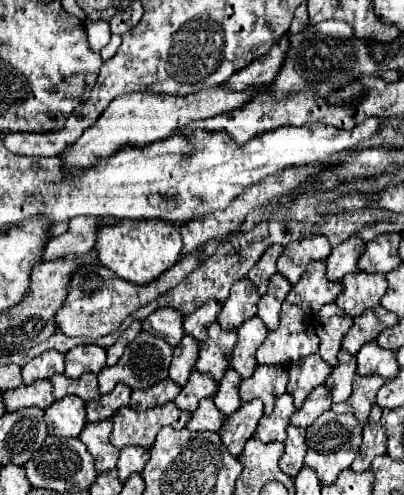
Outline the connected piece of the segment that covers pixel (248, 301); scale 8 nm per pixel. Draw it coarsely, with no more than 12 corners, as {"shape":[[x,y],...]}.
{"shape":[[239,279],[219,325],[237,329],[257,313],[261,295],[249,279]]}

